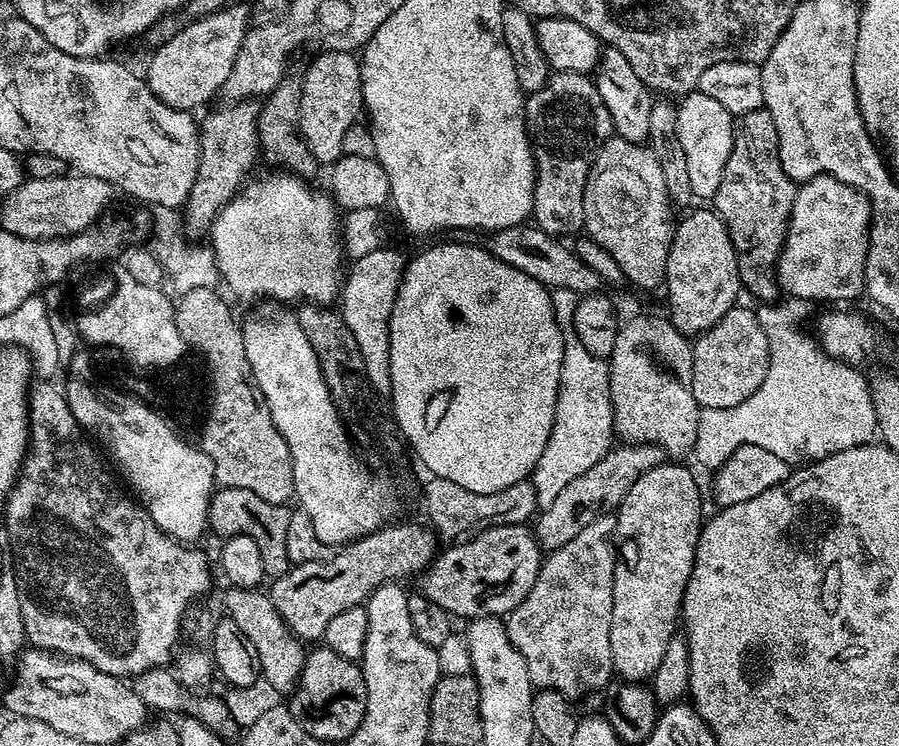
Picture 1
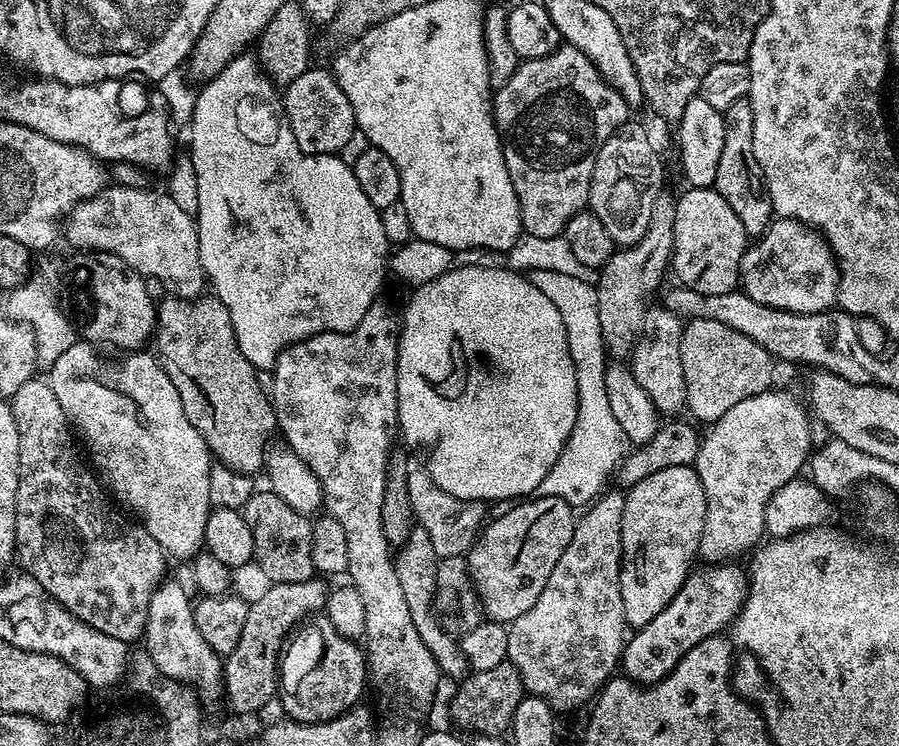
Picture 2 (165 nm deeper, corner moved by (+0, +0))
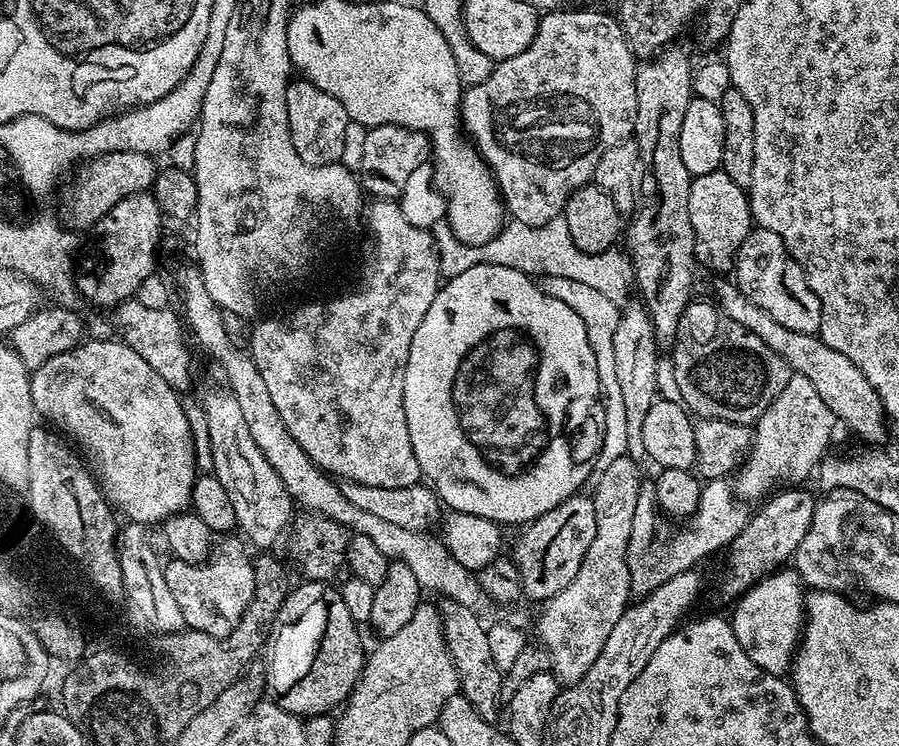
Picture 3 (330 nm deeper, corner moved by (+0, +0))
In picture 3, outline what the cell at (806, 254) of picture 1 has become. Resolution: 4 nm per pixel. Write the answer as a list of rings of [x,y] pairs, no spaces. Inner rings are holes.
[[[756,226],[742,242],[736,255],[734,265],[734,283],[740,287],[742,294],[750,298],[774,322],[782,322],[790,330],[819,333],[820,303],[806,282],[806,274],[798,266],[798,262],[786,250],[782,238],[770,230]]]

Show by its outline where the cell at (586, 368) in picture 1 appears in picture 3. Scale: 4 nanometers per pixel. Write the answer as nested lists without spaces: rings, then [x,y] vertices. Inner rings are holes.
[[[541,276],[538,283],[543,292],[550,294],[550,298],[566,302],[566,306],[570,306],[570,310],[574,310],[574,314],[578,314],[578,318],[582,318],[582,323],[586,326],[586,338],[594,350],[594,362],[598,362],[600,405],[604,408],[604,437],[600,443],[598,464],[600,468],[605,468],[610,466],[610,462],[614,462],[614,458],[622,458],[627,453],[625,403],[622,402],[618,373],[614,366],[614,330],[619,324],[621,309],[617,301],[606,298],[606,294],[593,290],[591,286],[577,282],[574,278]]]

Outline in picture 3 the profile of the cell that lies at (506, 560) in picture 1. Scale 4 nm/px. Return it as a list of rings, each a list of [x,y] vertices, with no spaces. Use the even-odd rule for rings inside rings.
[[[588,494],[566,498],[566,502],[554,506],[554,510],[546,510],[546,514],[531,521],[523,529],[524,537],[517,542],[514,553],[520,576],[524,580],[523,595],[543,602],[566,590],[566,586],[574,582],[574,574],[578,574],[578,566],[582,566],[586,550],[590,550],[590,542],[594,542],[595,529],[594,502]]]

